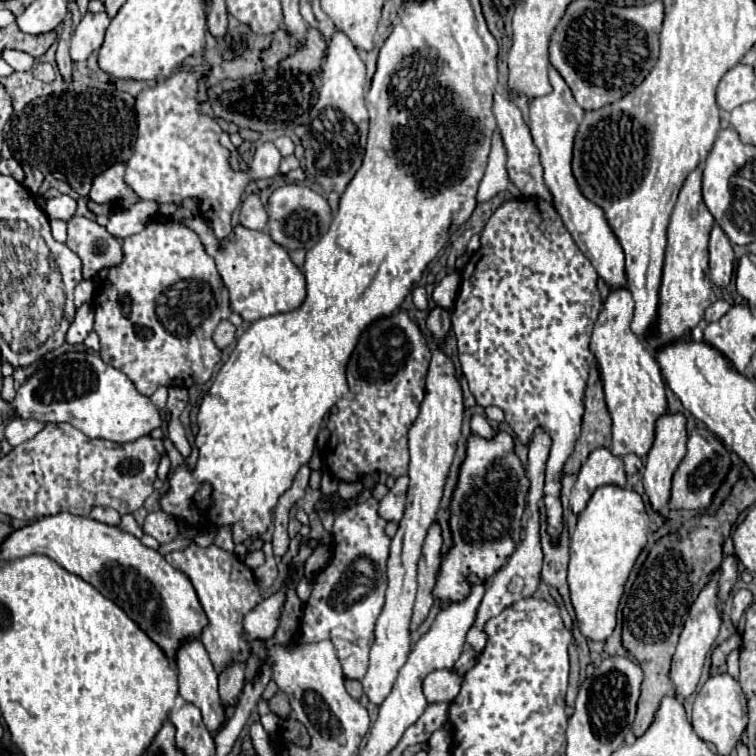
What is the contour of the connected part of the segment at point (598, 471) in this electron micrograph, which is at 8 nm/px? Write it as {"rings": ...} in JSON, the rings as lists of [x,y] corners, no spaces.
{"rings":[[[595,449],[589,459],[583,463],[579,477],[573,485],[571,497],[569,497],[569,507],[575,515],[579,515],[591,495],[595,493],[595,489],[603,487],[603,485],[617,485],[617,487],[625,487],[625,469],[623,469],[623,461],[615,455],[611,455],[609,449]]]}

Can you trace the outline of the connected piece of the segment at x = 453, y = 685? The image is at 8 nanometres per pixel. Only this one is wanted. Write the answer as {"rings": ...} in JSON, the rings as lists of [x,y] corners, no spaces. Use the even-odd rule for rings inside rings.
{"rings":[[[433,671],[423,681],[423,693],[429,703],[451,703],[463,683],[463,675],[453,671]]]}

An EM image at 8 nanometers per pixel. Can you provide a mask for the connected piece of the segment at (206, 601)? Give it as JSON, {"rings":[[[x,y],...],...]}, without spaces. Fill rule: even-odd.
{"rings":[[[193,541],[183,551],[167,553],[165,559],[175,569],[183,571],[197,591],[197,597],[209,619],[209,625],[201,631],[201,641],[209,653],[213,667],[221,671],[233,659],[247,661],[249,645],[243,639],[241,621],[243,615],[249,613],[261,601],[261,591],[257,587],[253,571],[241,559],[237,559],[235,553],[223,551],[217,545],[197,547]]]}

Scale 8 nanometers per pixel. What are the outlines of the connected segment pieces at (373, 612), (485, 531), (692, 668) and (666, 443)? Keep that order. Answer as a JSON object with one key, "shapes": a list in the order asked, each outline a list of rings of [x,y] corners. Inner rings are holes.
{"shapes":[[[[369,497],[365,503],[349,507],[337,515],[333,525],[333,557],[317,575],[311,597],[305,605],[301,621],[301,643],[329,639],[343,665],[345,679],[361,681],[367,673],[369,649],[375,641],[375,621],[385,603],[385,563],[389,555],[389,537],[385,537],[387,521],[377,515],[379,503]]],[[[495,429],[495,437],[487,441],[477,433],[467,439],[465,459],[459,467],[457,485],[449,503],[449,529],[453,537],[453,547],[443,557],[433,597],[445,605],[463,601],[471,593],[469,575],[477,575],[487,581],[493,577],[511,557],[523,535],[523,513],[527,507],[529,477],[521,459],[515,453],[515,439]]],[[[719,571],[713,573],[713,579],[709,581],[709,585],[699,593],[695,603],[691,605],[691,611],[689,611],[689,617],[685,621],[677,651],[673,655],[669,677],[671,677],[677,693],[683,699],[687,699],[691,693],[695,693],[701,671],[703,671],[705,655],[709,653],[709,649],[711,649],[711,645],[713,645],[713,641],[715,641],[715,637],[719,633],[719,627],[721,627],[721,613],[719,613],[719,607],[717,607],[717,575],[719,575]]],[[[665,413],[657,419],[655,425],[655,441],[653,447],[645,459],[645,469],[643,469],[643,485],[645,493],[649,495],[651,507],[657,513],[667,511],[667,501],[669,501],[669,491],[671,491],[671,477],[685,457],[685,443],[687,443],[687,419],[683,413]]]]}

